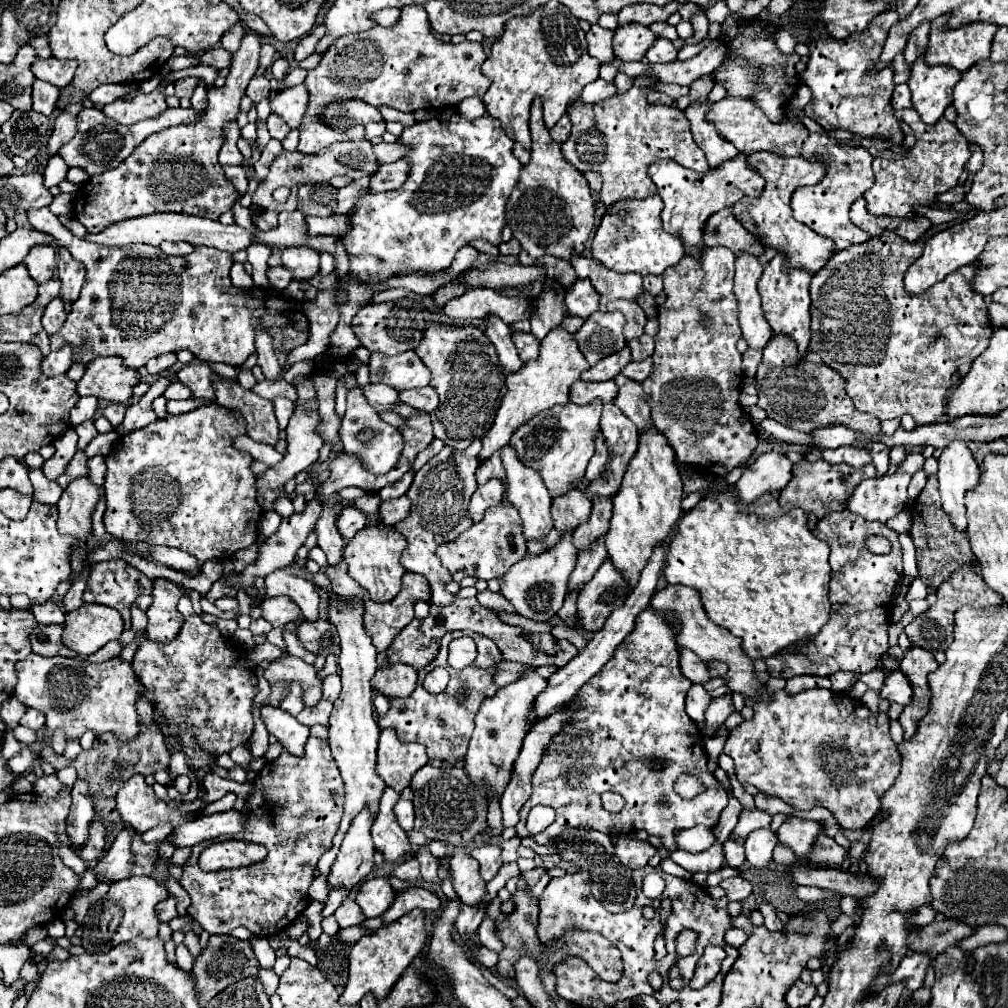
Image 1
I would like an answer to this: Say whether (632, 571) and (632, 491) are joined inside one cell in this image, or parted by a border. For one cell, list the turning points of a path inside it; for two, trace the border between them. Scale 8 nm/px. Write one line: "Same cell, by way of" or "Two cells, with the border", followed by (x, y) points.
Same cell, by way of (631, 548)

